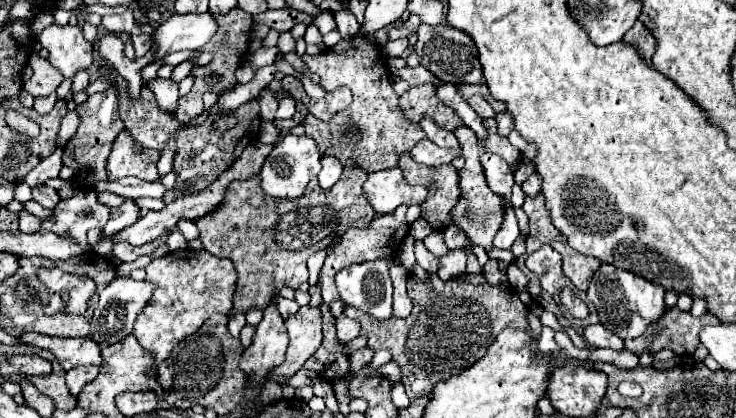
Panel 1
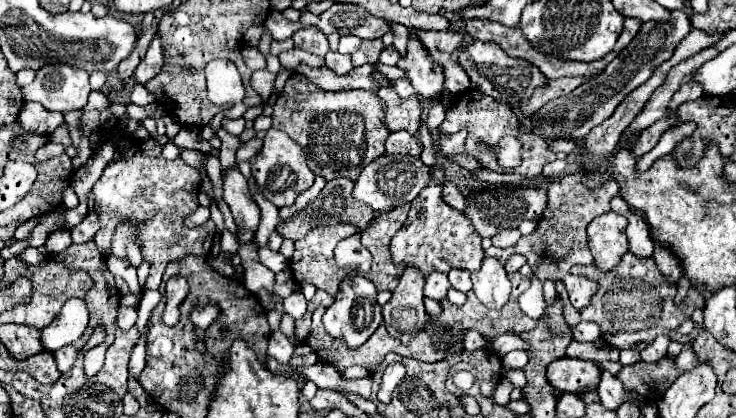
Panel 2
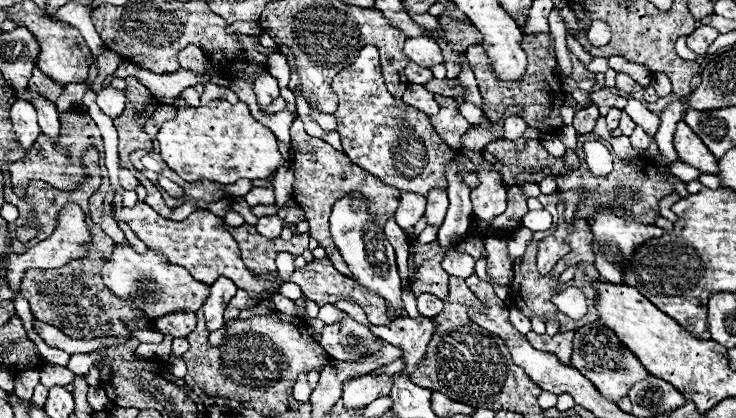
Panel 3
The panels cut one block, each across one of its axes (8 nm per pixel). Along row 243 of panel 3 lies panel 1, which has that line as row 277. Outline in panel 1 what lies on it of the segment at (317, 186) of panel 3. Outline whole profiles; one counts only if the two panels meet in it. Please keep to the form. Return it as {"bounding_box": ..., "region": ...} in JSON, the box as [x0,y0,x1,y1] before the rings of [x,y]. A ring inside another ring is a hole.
{"bounding_box":[318,206,408,304],"region":[[[398,206],[392,214],[376,216],[376,218],[370,222],[368,228],[364,228],[364,230],[352,228],[352,230],[348,230],[346,234],[340,236],[340,242],[336,242],[336,244],[332,244],[332,246],[328,248],[328,256],[326,256],[324,266],[322,266],[322,270],[320,270],[320,276],[318,276],[318,284],[320,284],[320,290],[322,290],[322,300],[324,300],[326,304],[330,304],[332,300],[338,298],[336,284],[334,284],[336,272],[340,272],[340,270],[346,268],[346,266],[352,266],[352,264],[374,262],[374,260],[380,260],[380,258],[398,256],[400,244],[402,244],[404,236],[408,234],[406,210],[408,210],[408,206]]]}

